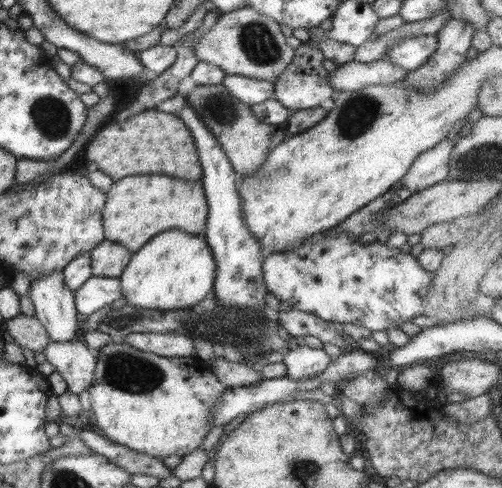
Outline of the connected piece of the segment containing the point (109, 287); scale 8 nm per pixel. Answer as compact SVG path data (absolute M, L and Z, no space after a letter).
M93 275L87 279L87 282L83 282L81 288L74 291L77 312L87 314L87 316L96 313L100 308L111 305L119 298L123 298L119 277L109 278Z

